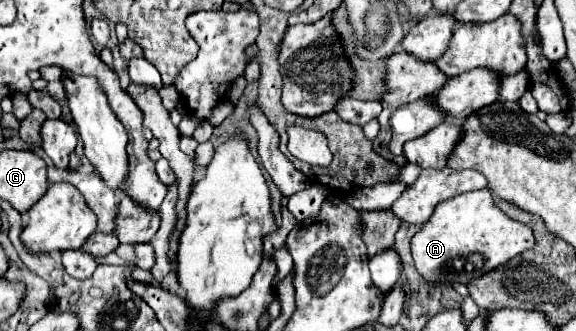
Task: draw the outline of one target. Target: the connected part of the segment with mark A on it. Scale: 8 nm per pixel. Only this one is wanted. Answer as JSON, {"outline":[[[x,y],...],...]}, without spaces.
{"outline":[[[489,188],[473,190],[471,194],[459,194],[447,202],[441,202],[433,216],[411,238],[411,254],[421,276],[425,280],[449,284],[467,284],[481,274],[509,262],[517,254],[531,250],[531,246],[535,246],[533,230],[523,222],[507,218],[507,214],[499,210]]]}

